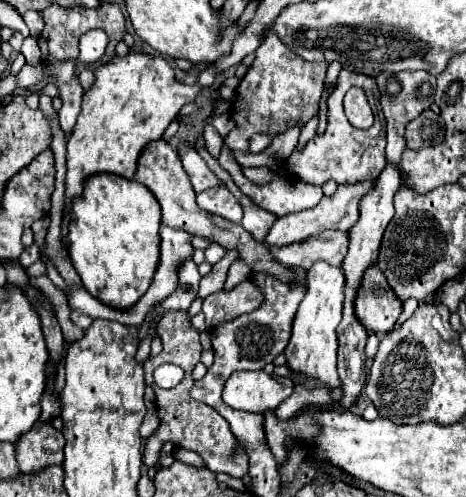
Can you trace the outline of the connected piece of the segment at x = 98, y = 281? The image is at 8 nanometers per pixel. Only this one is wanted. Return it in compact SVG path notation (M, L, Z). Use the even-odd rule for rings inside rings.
M98 173L84 181L84 191L68 211L68 255L82 285L110 305L134 305L160 259L160 205L138 181ZM72 209L76 215L70 215Z

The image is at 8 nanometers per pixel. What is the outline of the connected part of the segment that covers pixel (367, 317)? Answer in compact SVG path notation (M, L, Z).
M374 265L368 269L356 297L356 315L360 323L378 335L394 329L400 313L402 301L390 289L384 273Z

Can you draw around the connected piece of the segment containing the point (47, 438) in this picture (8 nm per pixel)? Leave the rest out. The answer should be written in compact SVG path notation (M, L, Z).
M38 423L20 435L20 441L16 441L16 461L18 469L24 473L30 471L40 471L50 465L62 465L64 461L64 437L58 431L56 439L56 429L52 423Z

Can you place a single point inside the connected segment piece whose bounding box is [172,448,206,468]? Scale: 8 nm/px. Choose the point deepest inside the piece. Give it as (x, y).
(190, 457)

